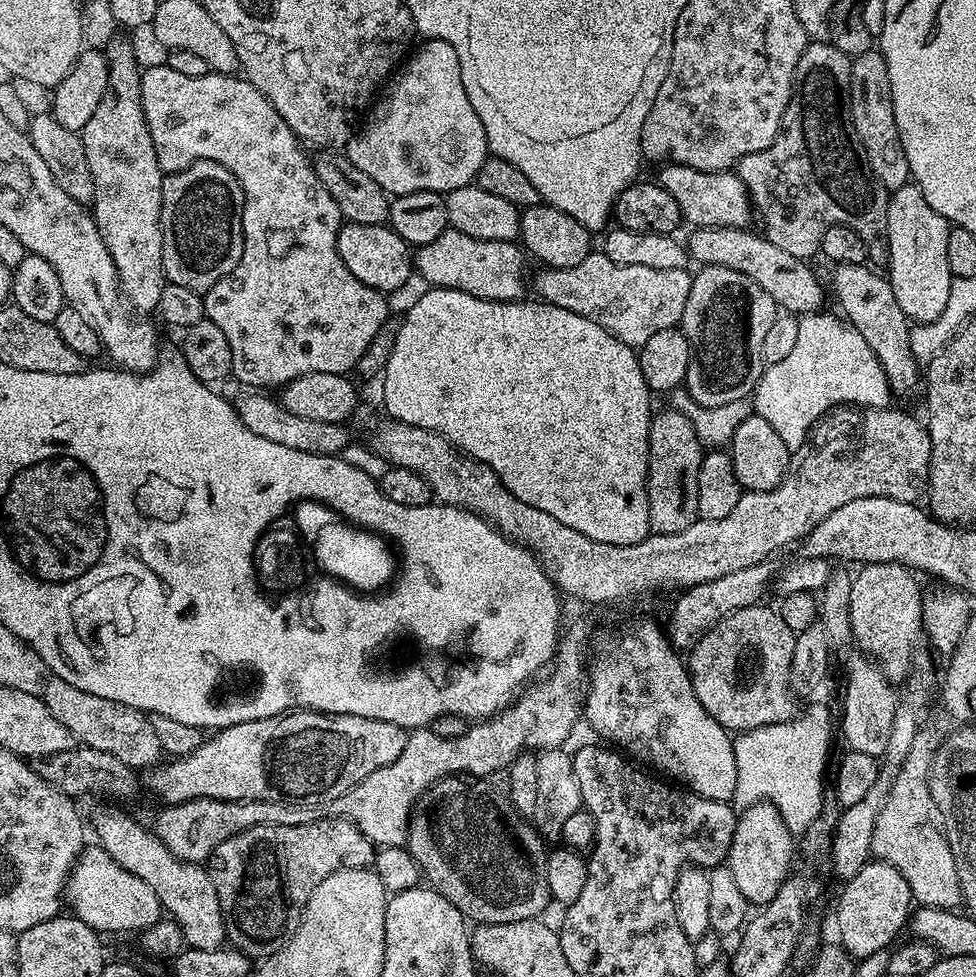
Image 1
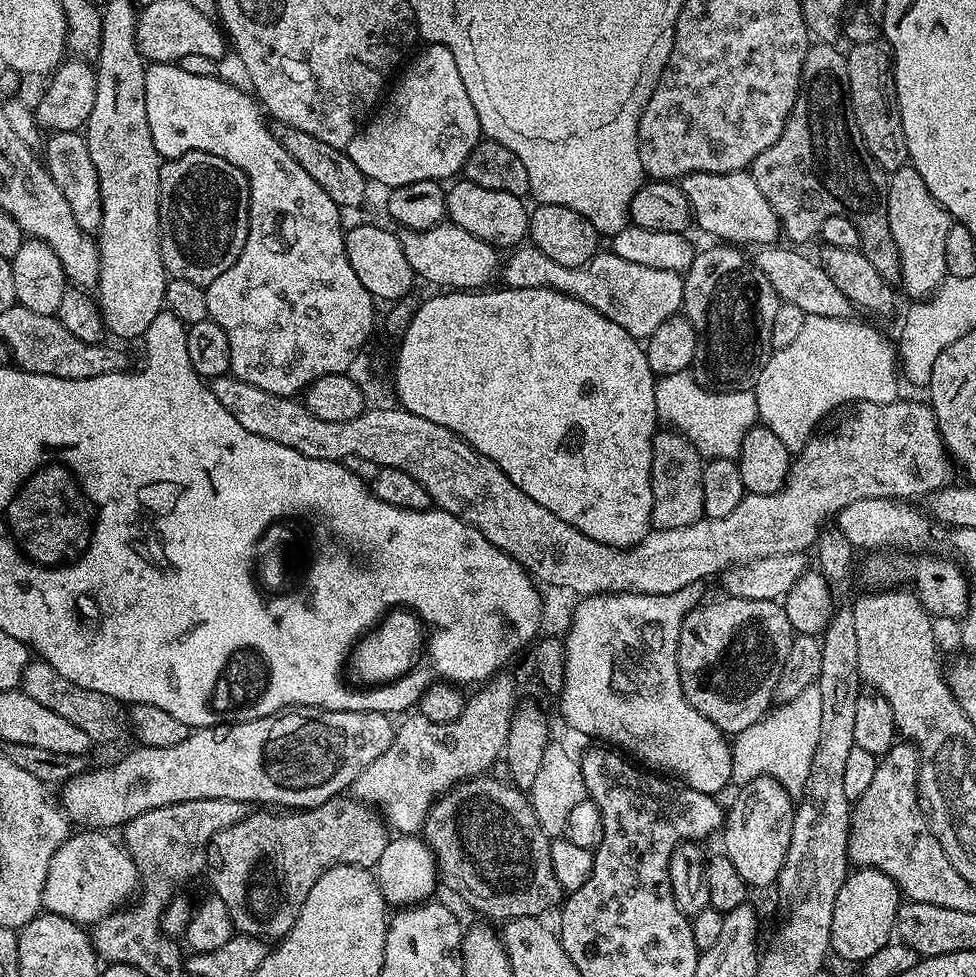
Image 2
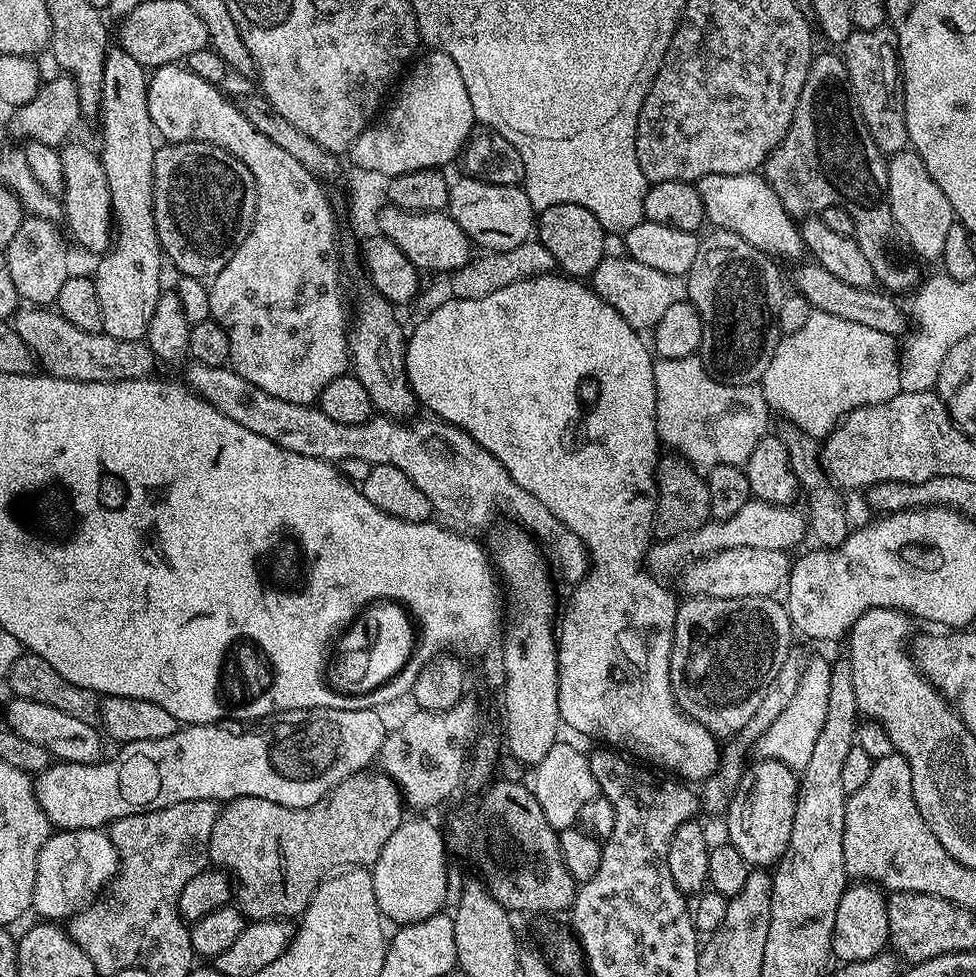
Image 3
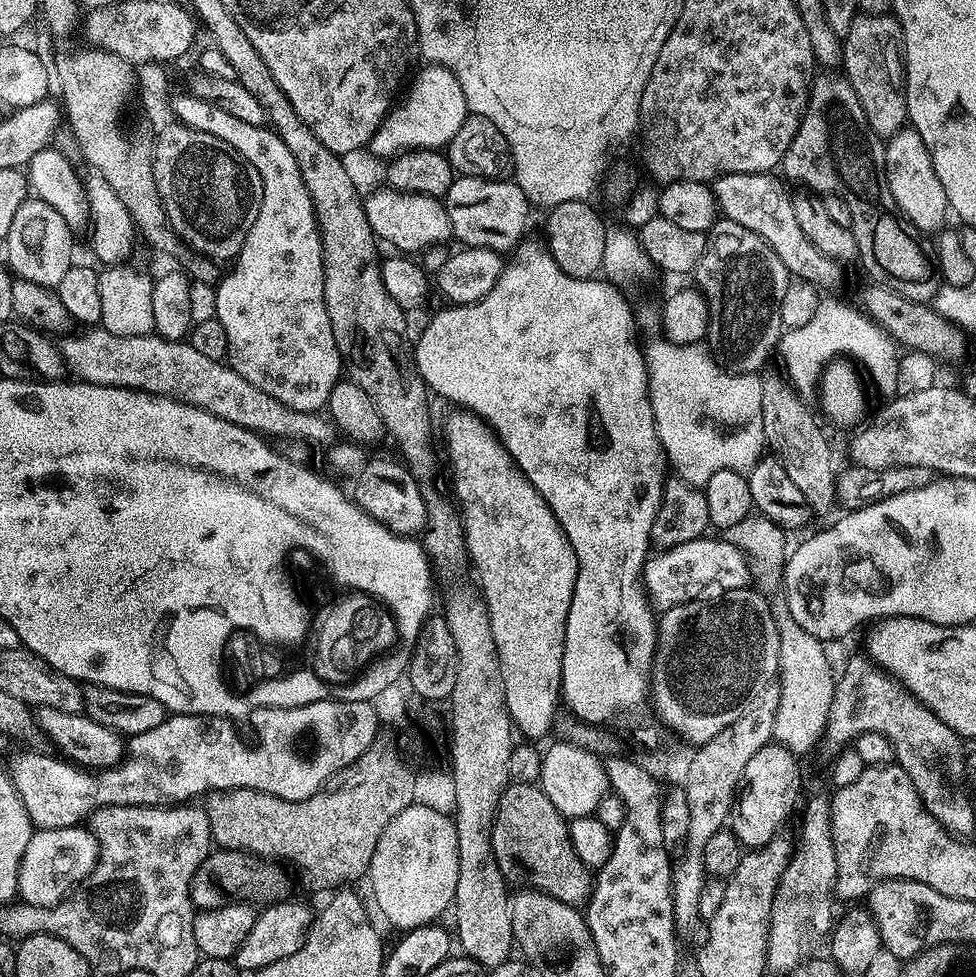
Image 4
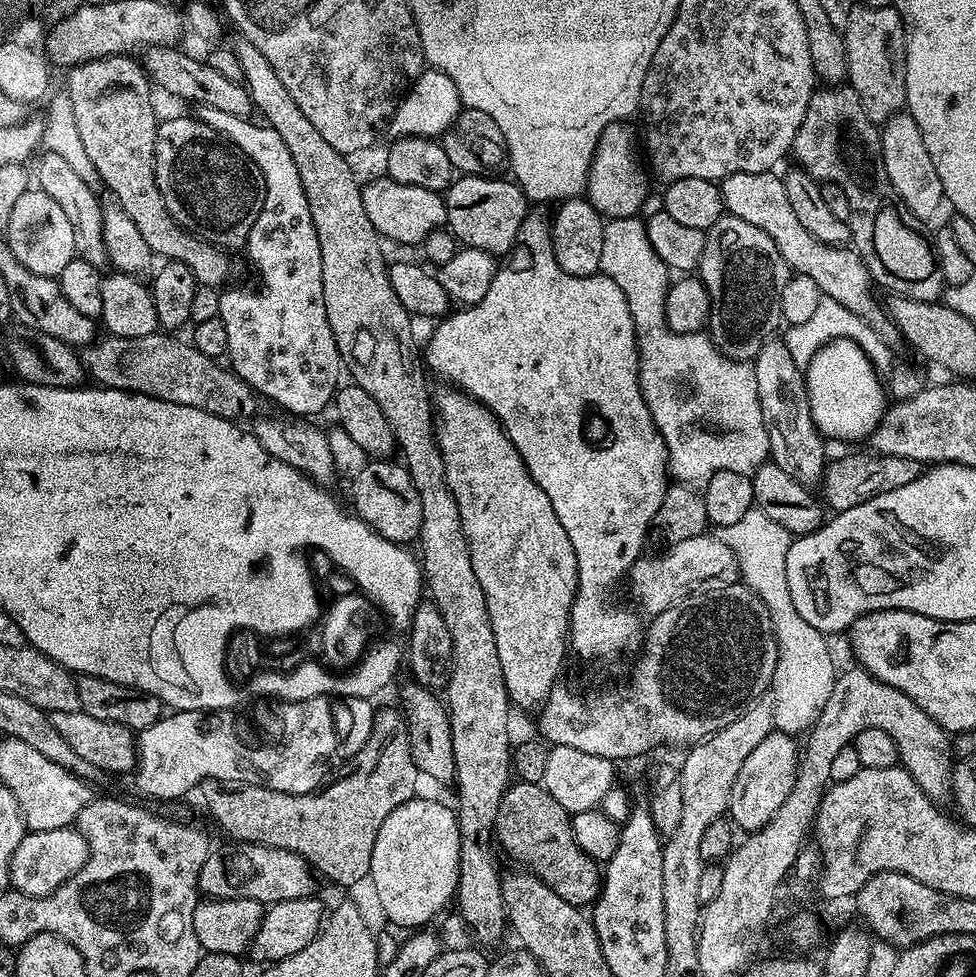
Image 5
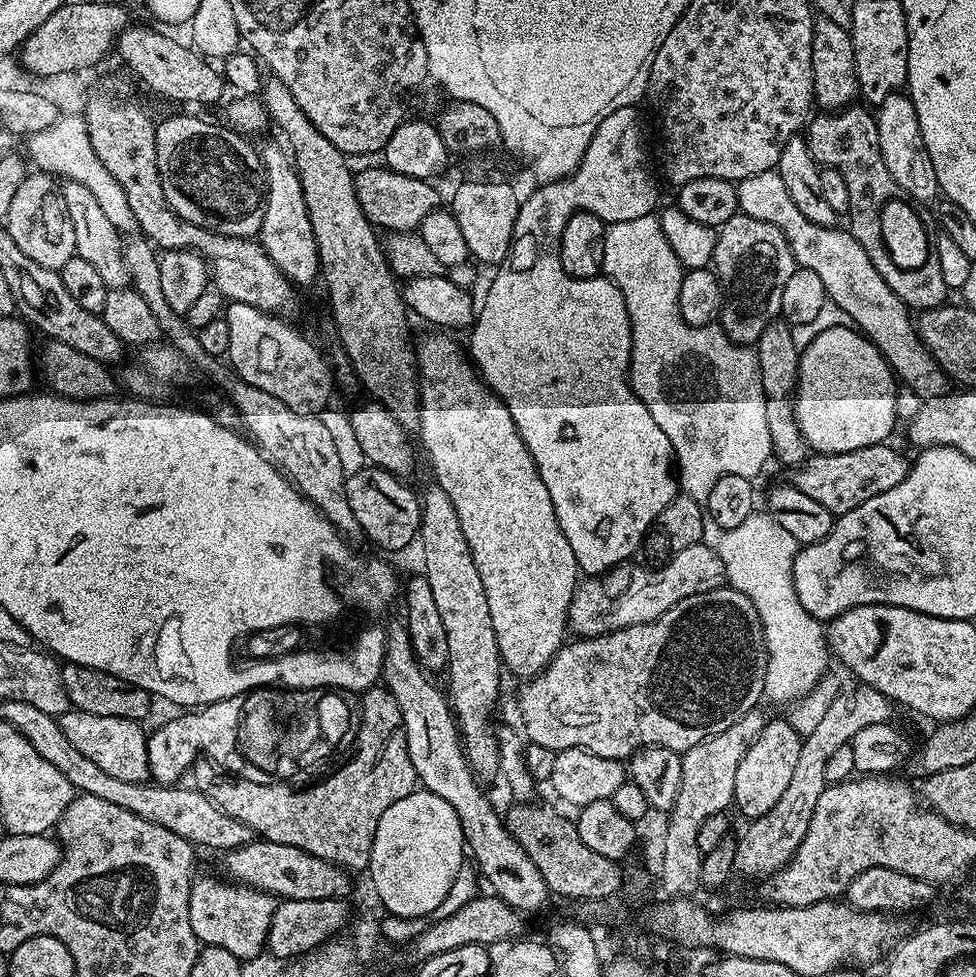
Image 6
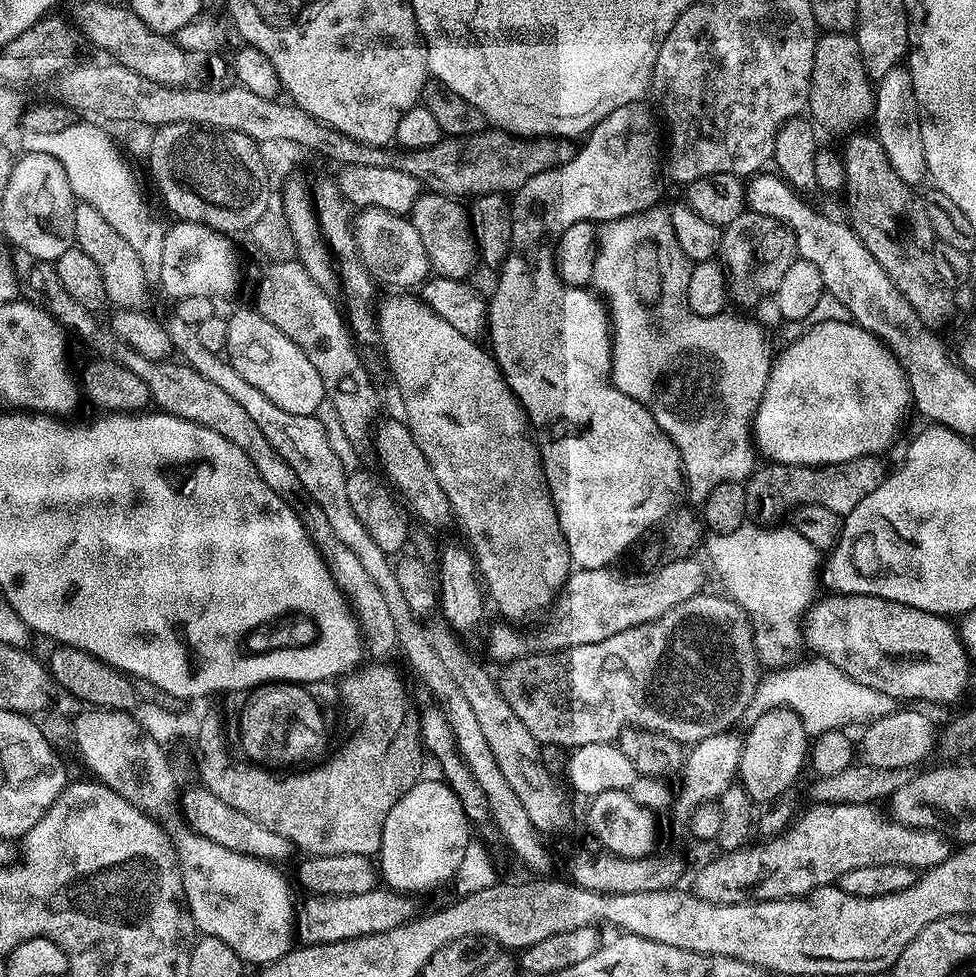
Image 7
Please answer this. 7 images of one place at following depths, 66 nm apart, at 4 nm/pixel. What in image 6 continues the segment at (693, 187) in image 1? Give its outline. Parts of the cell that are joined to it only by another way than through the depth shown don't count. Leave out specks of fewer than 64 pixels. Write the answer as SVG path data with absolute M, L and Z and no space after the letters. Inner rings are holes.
M775 170L739 181L736 193L739 211L743 215L765 220L782 230L797 265L818 274L822 286L826 286L829 301L837 304L848 315L849 321L876 345L901 385L924 398L943 396L949 391L949 377L944 369L936 365L935 358L920 341L913 313L898 298L898 294L886 286L886 278L874 270L870 254L866 254L864 247L852 237L851 231L844 229L843 232L840 226L827 228L810 222L810 218L806 218L806 214L794 206L790 194L786 194L780 173Z

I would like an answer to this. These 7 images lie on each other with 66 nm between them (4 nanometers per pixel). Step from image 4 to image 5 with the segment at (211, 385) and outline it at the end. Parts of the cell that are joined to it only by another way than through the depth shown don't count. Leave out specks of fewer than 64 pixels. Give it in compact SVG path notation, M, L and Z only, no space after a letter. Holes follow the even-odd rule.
M157 330L146 334L142 338L122 338L121 336L105 335L95 342L87 345L82 352L82 363L86 369L87 375L92 376L97 385L106 388L117 388L123 392L137 392L143 396L149 396L162 402L174 402L178 406L190 406L198 410L206 410L215 416L221 416L223 420L239 421L240 415L257 415L256 400L257 393L246 383L241 376L227 367L219 368L221 365L215 360L206 358L202 350L198 350L191 342L179 340L179 335L169 334L164 330Z

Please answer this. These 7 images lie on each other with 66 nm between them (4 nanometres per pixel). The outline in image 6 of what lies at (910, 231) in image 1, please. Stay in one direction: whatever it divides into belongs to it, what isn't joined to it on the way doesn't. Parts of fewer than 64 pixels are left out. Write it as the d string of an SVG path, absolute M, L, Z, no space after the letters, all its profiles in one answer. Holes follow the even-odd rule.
M898 91L879 104L874 115L878 126L878 146L882 146L886 170L890 170L894 182L898 182L898 186L902 186L902 190L906 190L914 201L935 201L940 192L940 183L934 174L934 162L930 162L926 142L922 142L922 126L918 126L914 102L903 91Z

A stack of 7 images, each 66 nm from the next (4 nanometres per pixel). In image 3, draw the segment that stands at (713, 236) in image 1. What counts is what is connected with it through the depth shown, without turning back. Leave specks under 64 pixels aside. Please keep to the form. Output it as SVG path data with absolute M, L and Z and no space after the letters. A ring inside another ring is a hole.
M807 263L799 265L801 268L793 274L792 280L796 283L795 291L806 298L813 310L834 314L836 318L846 318L846 322L858 322L858 326L870 326L870 330L882 330L882 334L890 334L893 338L903 337L909 331L909 317L906 312L904 317L903 310L892 301L895 299L887 291L876 292L875 287L850 286L848 282L842 282L842 278L834 278L834 274L830 274L830 270L826 270L821 264Z

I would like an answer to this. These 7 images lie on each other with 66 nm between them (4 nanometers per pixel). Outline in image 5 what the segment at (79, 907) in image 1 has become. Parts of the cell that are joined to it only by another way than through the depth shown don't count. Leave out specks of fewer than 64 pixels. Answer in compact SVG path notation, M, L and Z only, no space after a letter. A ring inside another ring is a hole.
M76 828L25 833L8 867L9 883L15 891L27 896L49 896L88 861L88 843Z

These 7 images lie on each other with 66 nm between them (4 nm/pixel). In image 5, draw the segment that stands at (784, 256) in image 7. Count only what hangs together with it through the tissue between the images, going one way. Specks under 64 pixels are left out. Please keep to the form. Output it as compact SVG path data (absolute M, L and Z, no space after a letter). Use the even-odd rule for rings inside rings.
M731 214L718 218L718 222L708 228L698 279L706 286L712 299L710 335L718 351L732 360L755 361L762 346L773 339L775 332L772 331L781 327L780 299L789 275L788 263L784 261L782 254L778 254L778 246L774 246L774 238L770 238L766 230L758 230L758 226L750 226L750 222L742 222L742 218Z

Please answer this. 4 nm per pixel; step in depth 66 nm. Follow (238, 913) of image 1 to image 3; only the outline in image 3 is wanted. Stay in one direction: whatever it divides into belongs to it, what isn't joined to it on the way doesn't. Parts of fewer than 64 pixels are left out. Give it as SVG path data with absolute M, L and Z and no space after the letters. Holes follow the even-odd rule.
M372 771L356 772L346 778L334 786L334 790L330 790L327 796L314 802L314 806L287 808L278 806L278 802L266 802L266 798L240 796L236 800L227 801L217 811L208 843L208 859L213 865L227 870L238 881L234 900L239 911L249 921L299 917L308 909L320 881L329 874L337 870L375 865L376 859L382 854L382 846L390 842L390 834L394 834L394 830L398 830L398 826L404 823L406 805L400 787L389 776L385 776L383 771Z

